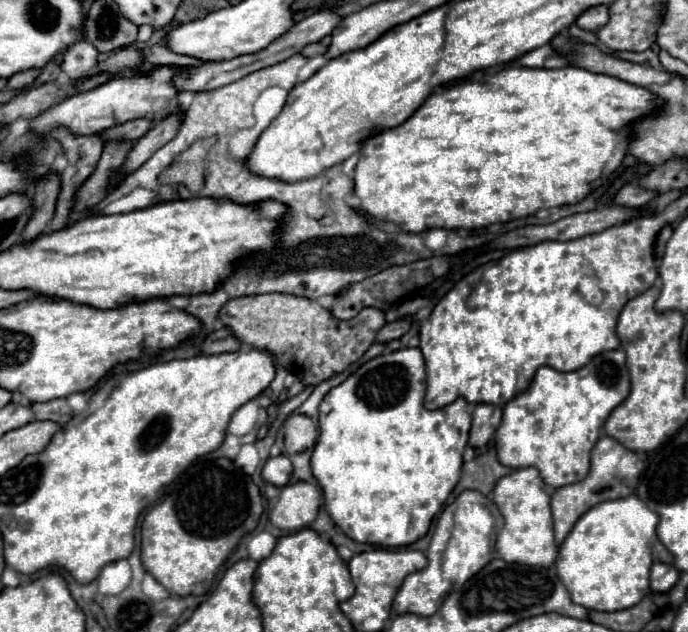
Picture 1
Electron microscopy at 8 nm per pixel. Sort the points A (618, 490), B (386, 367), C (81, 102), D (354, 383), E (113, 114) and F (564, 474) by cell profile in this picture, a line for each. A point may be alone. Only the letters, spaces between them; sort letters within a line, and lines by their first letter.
A
B D
C E
F

